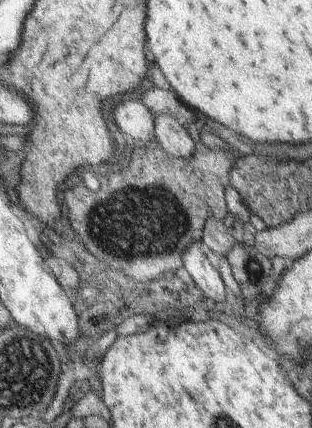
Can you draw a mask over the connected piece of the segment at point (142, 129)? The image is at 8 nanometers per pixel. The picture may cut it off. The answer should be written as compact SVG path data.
M127 100L115 110L115 120L127 139L151 142L156 138L157 115L142 100Z

